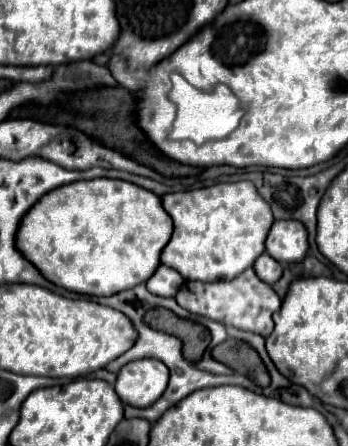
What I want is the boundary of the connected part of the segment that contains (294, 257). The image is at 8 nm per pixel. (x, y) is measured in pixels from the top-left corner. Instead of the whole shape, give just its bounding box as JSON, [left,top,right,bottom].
[265,220,309,262]

